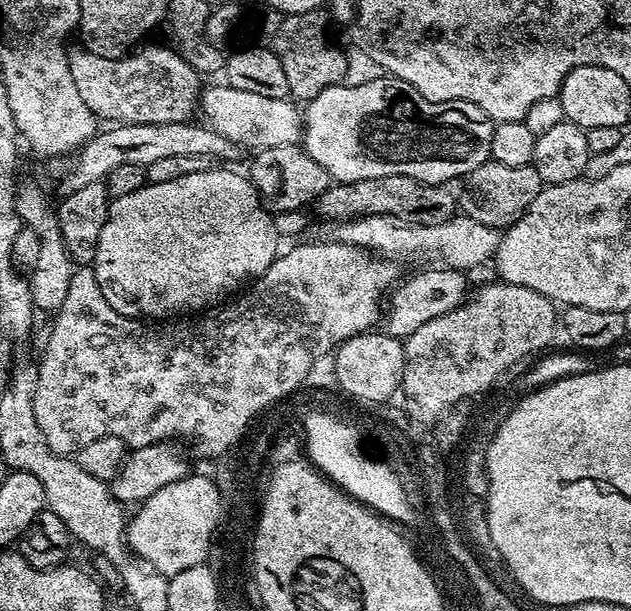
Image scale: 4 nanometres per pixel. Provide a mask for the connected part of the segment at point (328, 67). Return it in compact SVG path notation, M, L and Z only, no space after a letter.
M323 11L285 15L276 28L276 37L270 41L278 62L282 62L282 71L286 74L288 96L296 102L312 100L322 90L333 88L344 79L348 57L345 49L328 41L327 30L330 20Z

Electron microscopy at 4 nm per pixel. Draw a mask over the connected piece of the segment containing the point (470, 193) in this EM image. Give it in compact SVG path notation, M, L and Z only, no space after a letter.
M489 158L482 166L478 166L478 170L470 170L470 174L459 181L458 208L463 215L474 218L474 222L482 222L482 226L503 230L522 218L541 187L538 170L534 170L531 164L502 166L502 162Z

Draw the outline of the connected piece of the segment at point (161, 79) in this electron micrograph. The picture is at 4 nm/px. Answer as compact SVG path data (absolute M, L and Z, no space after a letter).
M83 46L69 51L70 75L82 102L101 121L116 124L186 124L201 107L202 76L171 46L129 51L122 56L94 54Z

